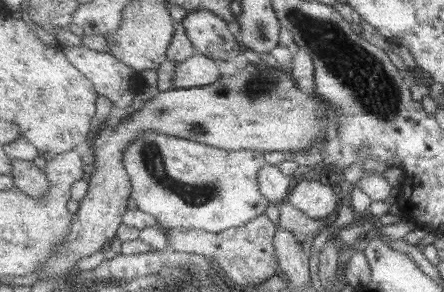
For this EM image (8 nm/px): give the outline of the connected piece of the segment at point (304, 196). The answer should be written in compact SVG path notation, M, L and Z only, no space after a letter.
M306 178L292 187L288 201L309 217L323 219L341 208L338 191L323 181Z

